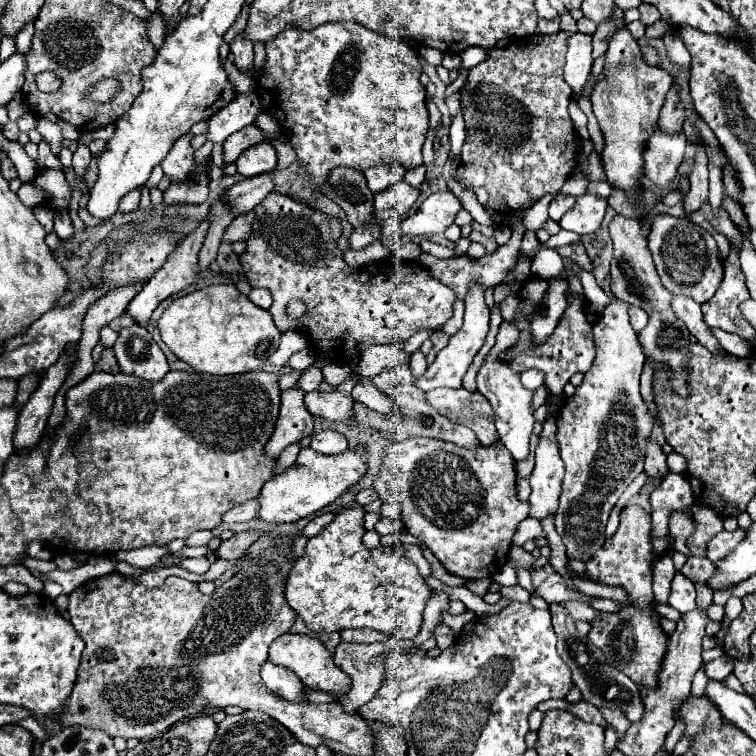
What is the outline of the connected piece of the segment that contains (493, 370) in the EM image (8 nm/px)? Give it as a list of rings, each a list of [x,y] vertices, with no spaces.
[[[504,321],[500,325],[496,345],[490,349],[490,353],[486,355],[486,359],[484,359],[484,363],[478,371],[478,391],[492,403],[492,409],[496,413],[498,437],[510,449],[510,453],[516,461],[524,459],[530,453],[530,433],[532,433],[532,427],[534,427],[534,415],[532,415],[532,409],[530,409],[532,391],[524,389],[524,385],[520,383],[520,375],[516,371],[512,371],[508,363],[496,363],[496,355],[500,355],[500,351],[506,351],[508,347],[516,345],[518,335],[520,335],[520,331],[512,323]]]

